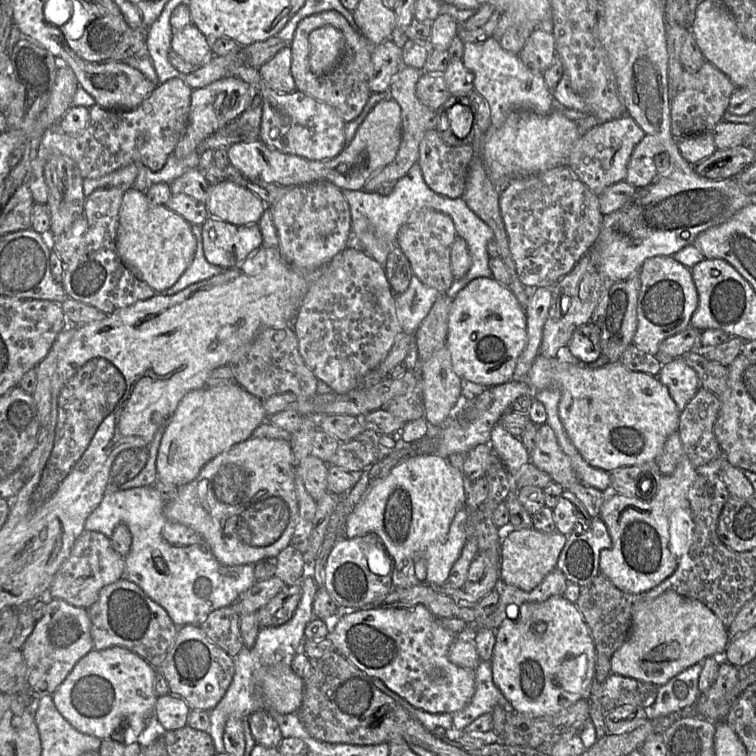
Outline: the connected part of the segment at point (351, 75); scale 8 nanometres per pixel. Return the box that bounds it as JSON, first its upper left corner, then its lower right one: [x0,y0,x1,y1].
[289,10,375,123]

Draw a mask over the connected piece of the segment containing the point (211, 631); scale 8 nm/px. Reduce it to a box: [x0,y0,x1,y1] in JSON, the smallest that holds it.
[199,605,244,658]

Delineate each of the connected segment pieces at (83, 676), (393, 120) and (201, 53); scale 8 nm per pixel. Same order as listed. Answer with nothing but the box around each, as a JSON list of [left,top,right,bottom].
[[52,647,157,744],[227,98,401,190],[171,23,212,66]]

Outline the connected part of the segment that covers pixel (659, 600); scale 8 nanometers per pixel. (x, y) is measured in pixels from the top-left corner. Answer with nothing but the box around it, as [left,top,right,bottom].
[611,590,730,686]

